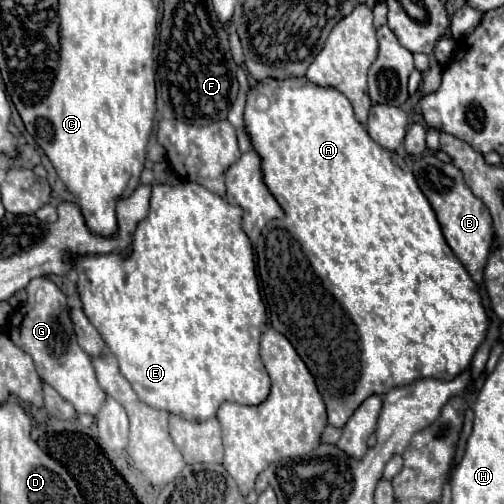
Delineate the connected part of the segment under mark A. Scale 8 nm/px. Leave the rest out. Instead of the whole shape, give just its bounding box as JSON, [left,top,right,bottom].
[244,78,490,428]

